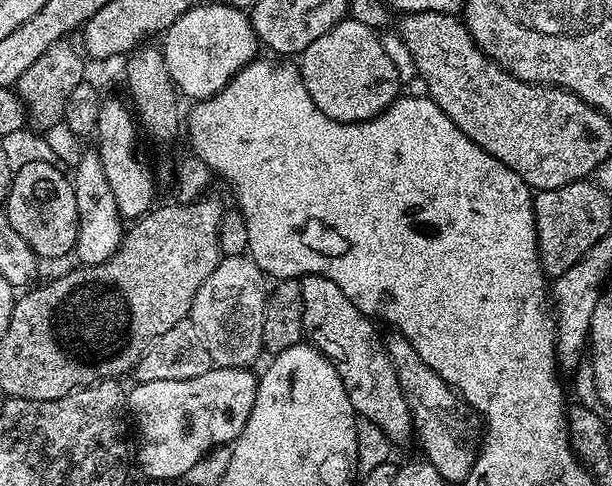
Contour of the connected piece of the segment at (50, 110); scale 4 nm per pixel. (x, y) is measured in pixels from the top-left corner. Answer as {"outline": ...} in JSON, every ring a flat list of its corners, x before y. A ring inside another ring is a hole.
{"outline":[[72,40,56,41,23,75,19,75,16,83,17,93,21,96,21,102,25,104,27,121,34,130,48,131,51,127,64,122,64,107,67,106,67,99,71,96,77,84,86,80,85,64,86,58,82,50,72,45]]}

